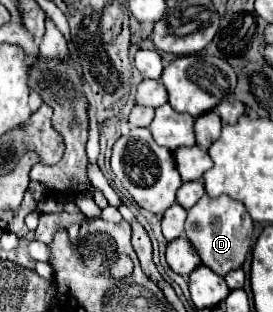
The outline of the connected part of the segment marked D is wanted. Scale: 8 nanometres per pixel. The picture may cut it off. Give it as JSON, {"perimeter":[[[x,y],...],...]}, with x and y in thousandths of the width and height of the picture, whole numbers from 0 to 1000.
{"perimeter":[[[747,625],[696,676],[681,702],[681,760],[725,804],[740,843],[769,856],[799,881],[828,881],[850,862],[886,856],[901,837],[901,817],[923,792],[923,753],[930,753],[930,708],[916,702],[908,676],[879,644],[842,638],[835,625],[813,625],[799,638],[777,638]]]}

